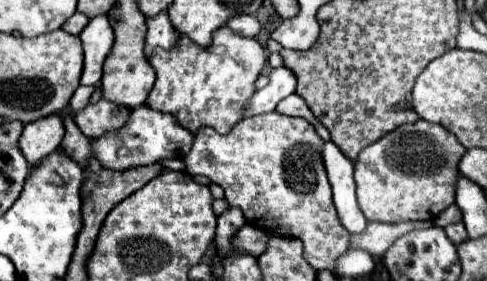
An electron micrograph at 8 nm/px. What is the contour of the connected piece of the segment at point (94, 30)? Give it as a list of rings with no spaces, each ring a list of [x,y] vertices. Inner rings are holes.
[[[96,16],[80,34],[84,48],[84,72],[80,84],[98,84],[102,78],[102,64],[112,50],[114,34],[106,16]]]

